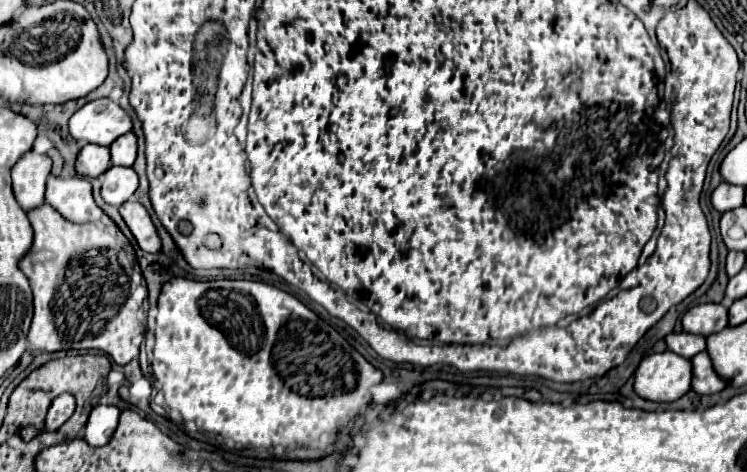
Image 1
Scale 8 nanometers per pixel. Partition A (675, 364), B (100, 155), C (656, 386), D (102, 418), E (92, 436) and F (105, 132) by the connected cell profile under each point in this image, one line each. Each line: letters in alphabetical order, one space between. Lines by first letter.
A C
B
D E
F

